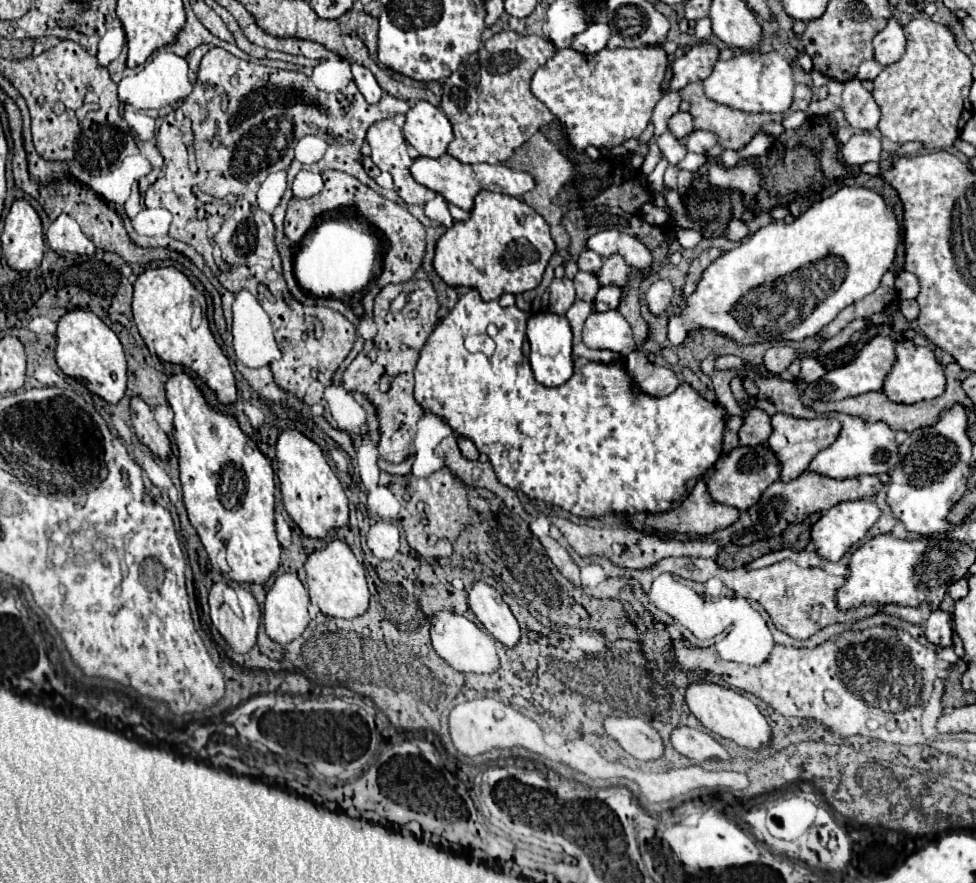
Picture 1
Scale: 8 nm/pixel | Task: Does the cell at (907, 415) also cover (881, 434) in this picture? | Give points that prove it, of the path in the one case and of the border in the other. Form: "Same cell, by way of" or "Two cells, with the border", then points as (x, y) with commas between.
Two cells, with the border (831, 413), (844, 413), (848, 416), (855, 416), (856, 418), (861, 418), (862, 420), (871, 423), (885, 422), (893, 431), (895, 431), (895, 433)

